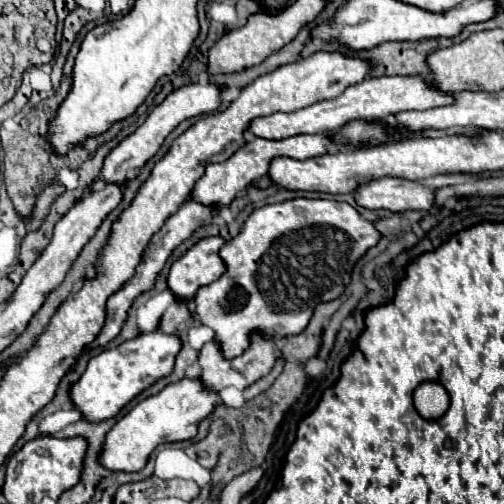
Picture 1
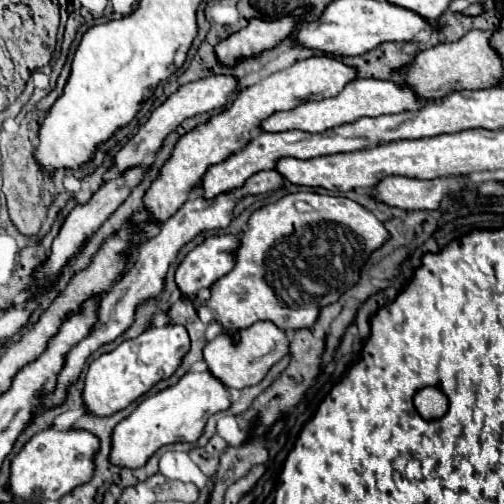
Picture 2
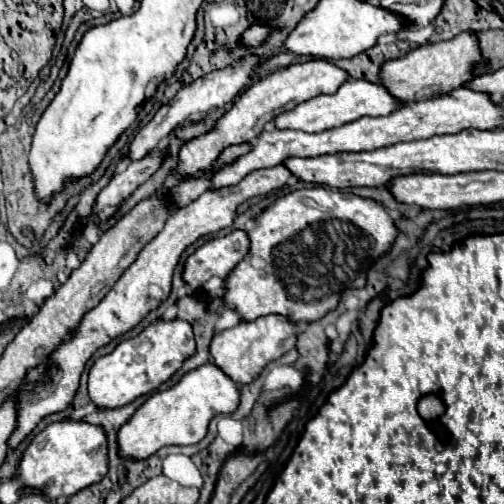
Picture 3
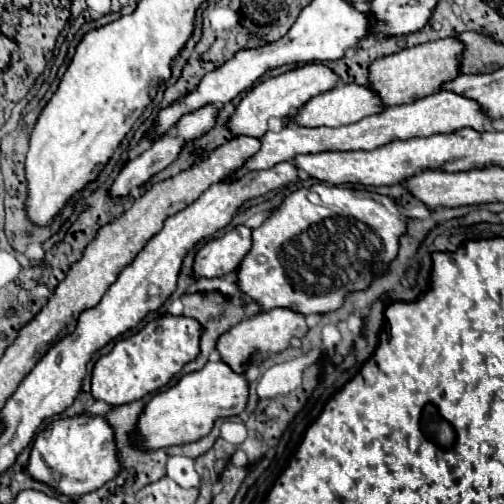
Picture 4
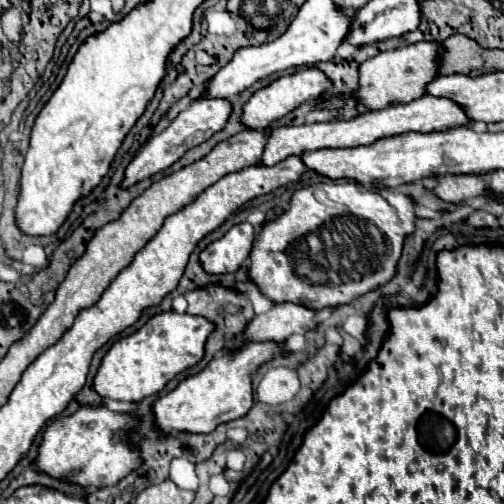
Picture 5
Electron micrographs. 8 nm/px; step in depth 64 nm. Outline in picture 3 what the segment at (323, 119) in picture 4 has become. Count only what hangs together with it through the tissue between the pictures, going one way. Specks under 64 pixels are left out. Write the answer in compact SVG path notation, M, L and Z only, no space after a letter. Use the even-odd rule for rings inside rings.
M346 80L336 94L318 96L304 104L298 104L294 110L282 112L272 122L280 130L292 128L292 130L304 130L304 132L322 132L322 130L330 130L330 128L354 122L364 116L388 116L392 108L400 108L400 100L396 100L382 84L372 84L368 80Z

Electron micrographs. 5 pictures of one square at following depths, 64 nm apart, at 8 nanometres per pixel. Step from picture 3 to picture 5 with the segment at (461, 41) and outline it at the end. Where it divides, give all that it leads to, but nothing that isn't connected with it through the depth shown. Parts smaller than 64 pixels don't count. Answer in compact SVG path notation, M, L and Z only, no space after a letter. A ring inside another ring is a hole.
M418 42L402 46L390 52L382 52L360 64L360 88L358 98L362 110L382 110L396 104L412 102L424 96L424 84L436 80L436 52L440 52L440 42Z

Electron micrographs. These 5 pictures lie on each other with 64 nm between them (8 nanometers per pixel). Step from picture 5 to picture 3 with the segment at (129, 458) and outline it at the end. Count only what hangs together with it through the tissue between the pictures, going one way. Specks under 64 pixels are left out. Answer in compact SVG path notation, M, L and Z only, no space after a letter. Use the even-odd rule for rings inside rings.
M54 422L34 436L16 468L20 488L40 490L46 498L72 496L102 480L106 468L106 436L100 426L86 422Z

